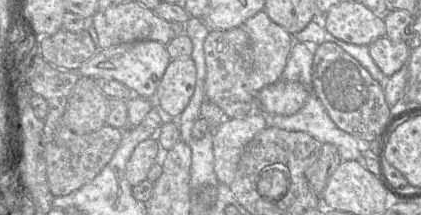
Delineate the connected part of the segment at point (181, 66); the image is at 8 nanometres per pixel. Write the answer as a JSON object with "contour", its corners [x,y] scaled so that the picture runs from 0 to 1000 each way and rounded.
{"contour":[[[454,265],[404,279],[368,428],[385,507],[423,544],[447,488],[463,414],[466,307]]]}

